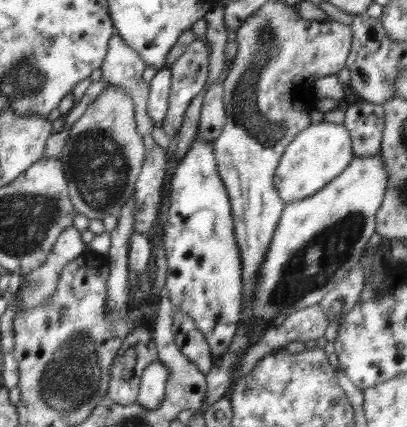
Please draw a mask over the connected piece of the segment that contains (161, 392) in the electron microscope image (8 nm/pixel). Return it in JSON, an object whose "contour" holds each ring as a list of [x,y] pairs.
{"contour":[[[158,360],[152,362],[142,374],[136,404],[147,410],[159,408],[165,396],[168,378],[169,369],[164,363]]]}

